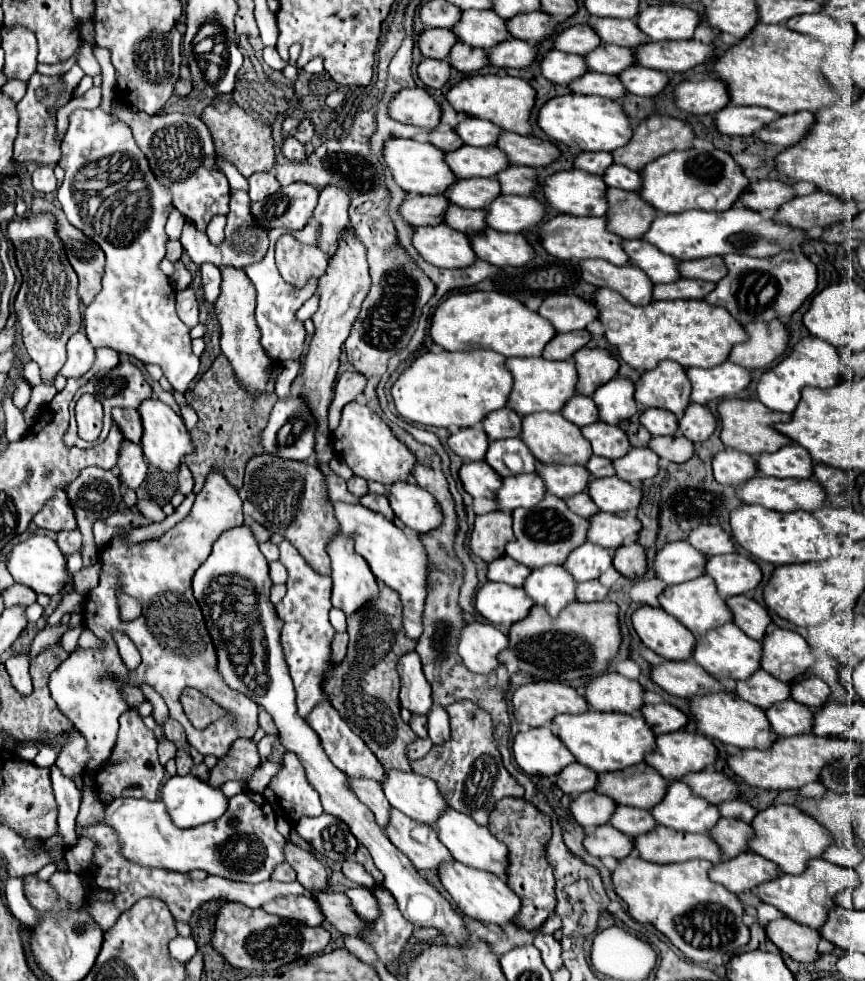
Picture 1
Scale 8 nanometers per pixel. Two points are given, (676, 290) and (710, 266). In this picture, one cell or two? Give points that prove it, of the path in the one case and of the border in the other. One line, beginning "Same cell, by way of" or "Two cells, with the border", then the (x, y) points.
Two cells, with the border (681, 278), (702, 279), (703, 281), (710, 281), (716, 284)

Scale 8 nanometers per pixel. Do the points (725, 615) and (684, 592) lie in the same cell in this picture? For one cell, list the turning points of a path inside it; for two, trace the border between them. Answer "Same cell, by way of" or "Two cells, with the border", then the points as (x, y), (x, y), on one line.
Same cell, by way of (689, 587)

